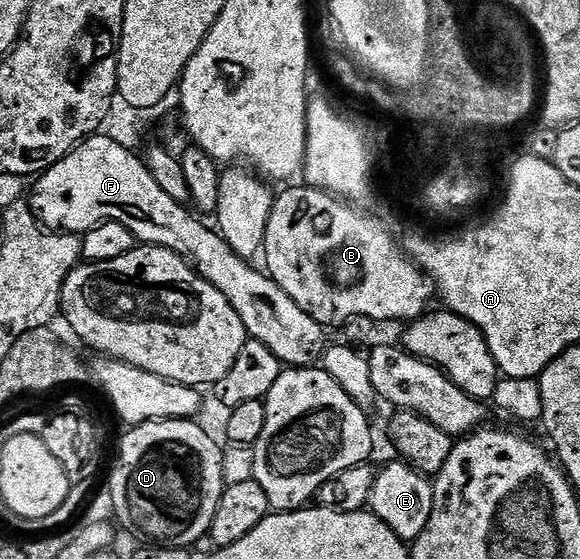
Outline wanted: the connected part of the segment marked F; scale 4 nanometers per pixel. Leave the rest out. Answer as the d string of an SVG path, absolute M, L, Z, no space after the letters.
M92 134L34 179L35 187L29 197L32 212L52 232L82 236L103 222L116 222L125 224L140 243L169 248L229 300L233 312L241 316L241 324L245 324L248 335L265 344L280 364L287 368L314 367L323 357L324 327L300 308L270 274L262 269L254 270L248 259L237 256L218 229L211 227L210 230L202 217L173 200L157 184L146 161L137 154L107 135Z

